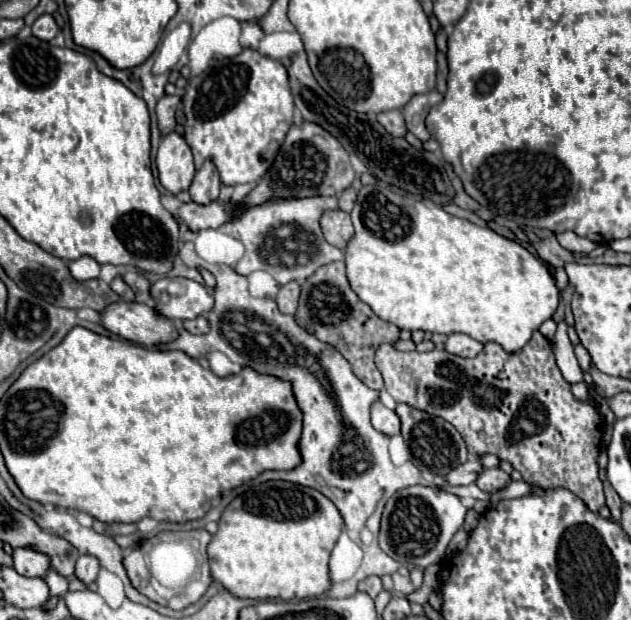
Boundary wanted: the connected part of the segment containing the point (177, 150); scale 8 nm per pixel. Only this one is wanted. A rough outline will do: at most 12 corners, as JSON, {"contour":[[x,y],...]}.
{"contour":[[176,131],[162,137],[158,179],[170,193],[190,187],[194,157]]}

